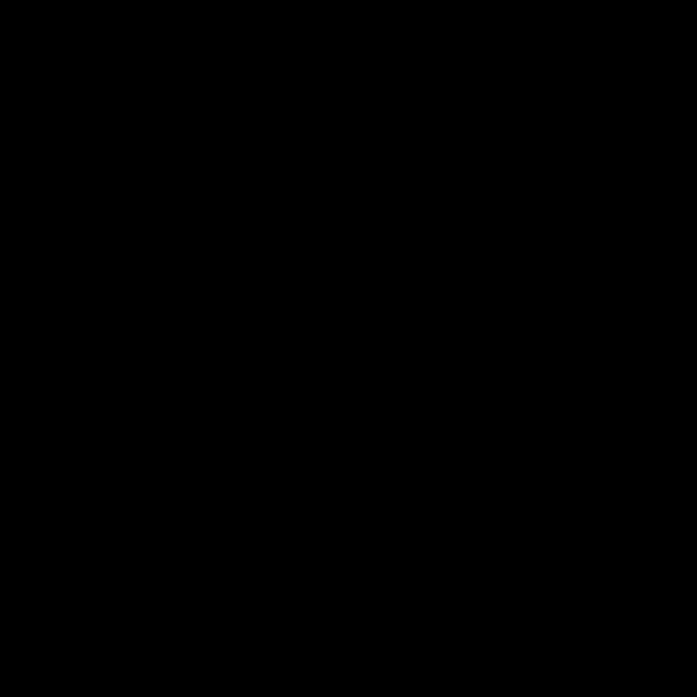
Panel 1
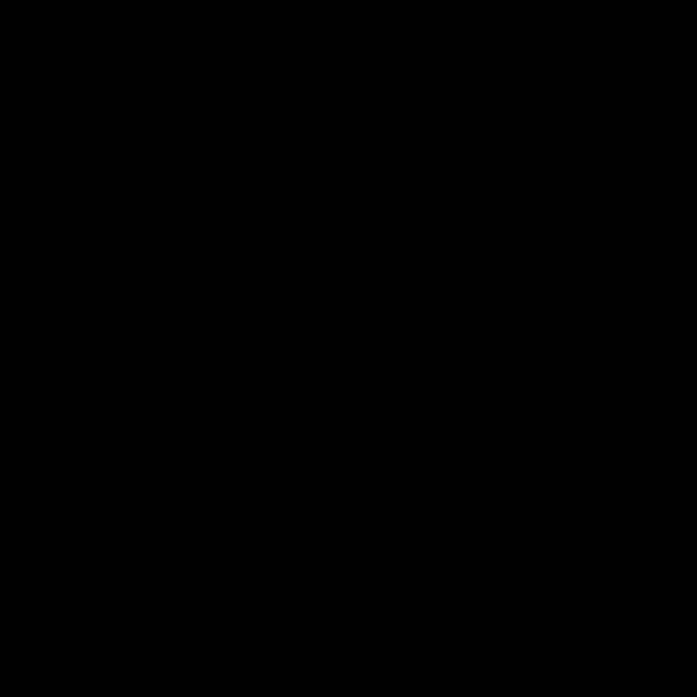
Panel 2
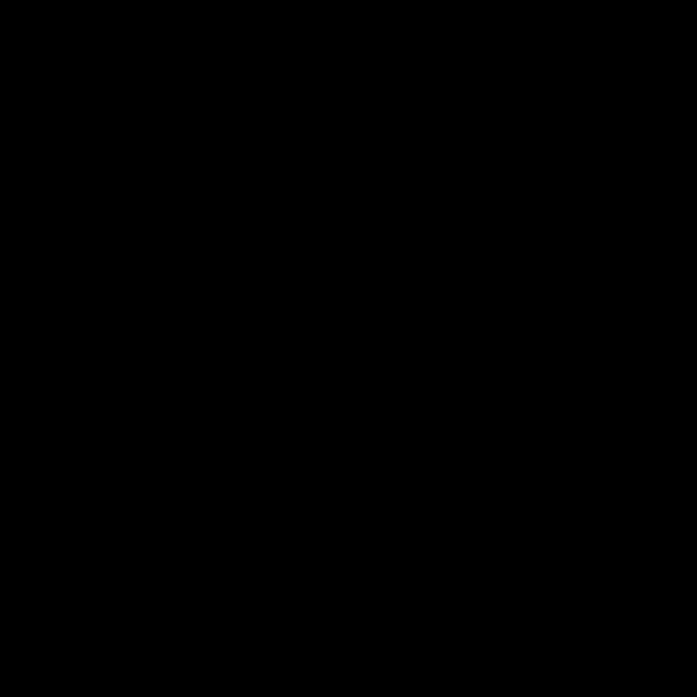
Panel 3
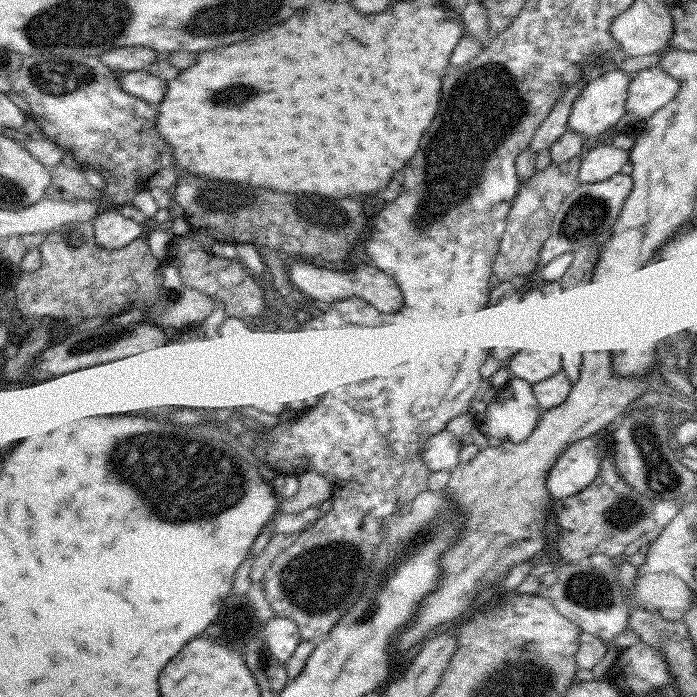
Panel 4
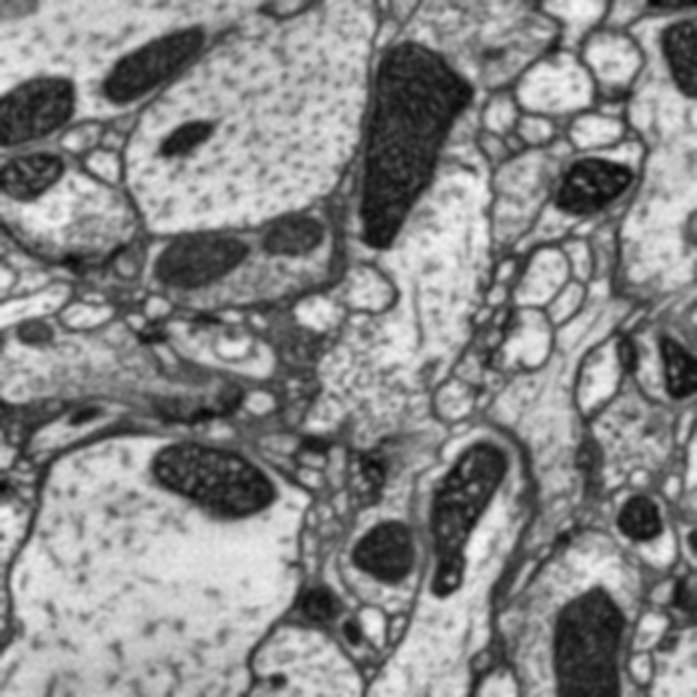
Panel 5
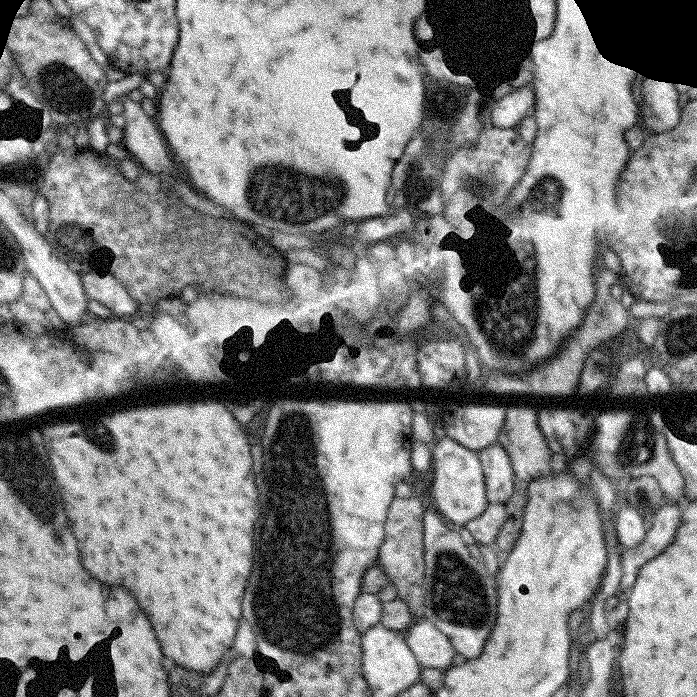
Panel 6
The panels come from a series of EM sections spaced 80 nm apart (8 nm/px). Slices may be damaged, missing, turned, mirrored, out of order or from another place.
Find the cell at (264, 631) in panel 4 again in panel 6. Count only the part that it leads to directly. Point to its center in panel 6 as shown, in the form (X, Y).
(508, 112)

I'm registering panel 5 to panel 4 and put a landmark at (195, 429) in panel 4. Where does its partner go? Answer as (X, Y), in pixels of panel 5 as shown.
(207, 442)

